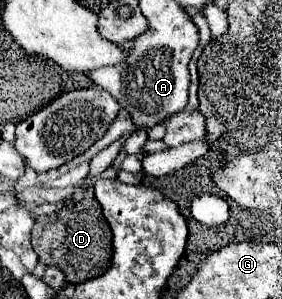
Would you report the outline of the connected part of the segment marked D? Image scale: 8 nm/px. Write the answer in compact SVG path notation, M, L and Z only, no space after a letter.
M88 187L84 199L74 207L36 219L32 227L32 247L44 265L60 267L70 283L84 283L108 271L112 261L112 231L94 197L94 189Z

